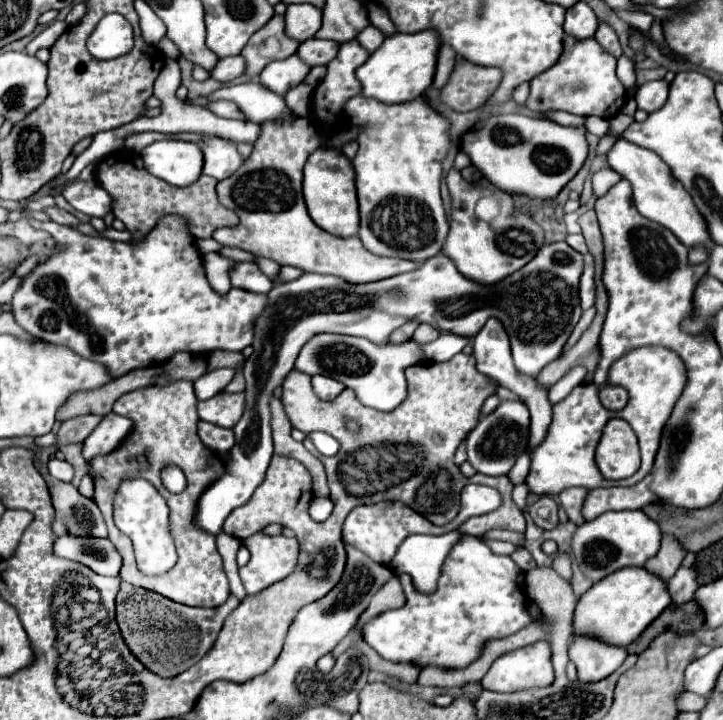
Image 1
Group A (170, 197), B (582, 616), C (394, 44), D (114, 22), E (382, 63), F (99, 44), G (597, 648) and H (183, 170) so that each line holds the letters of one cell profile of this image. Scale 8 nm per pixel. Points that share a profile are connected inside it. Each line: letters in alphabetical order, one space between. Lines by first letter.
A
B
C E
D F
G
H

